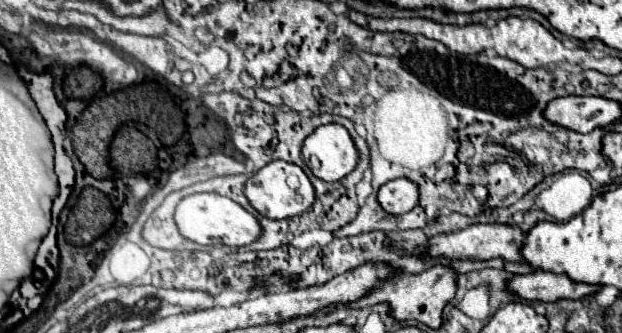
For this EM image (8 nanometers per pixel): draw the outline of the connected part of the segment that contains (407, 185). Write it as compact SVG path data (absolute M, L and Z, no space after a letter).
M393 179L379 187L377 191L379 205L391 215L403 215L411 211L419 201L417 185L409 179Z

